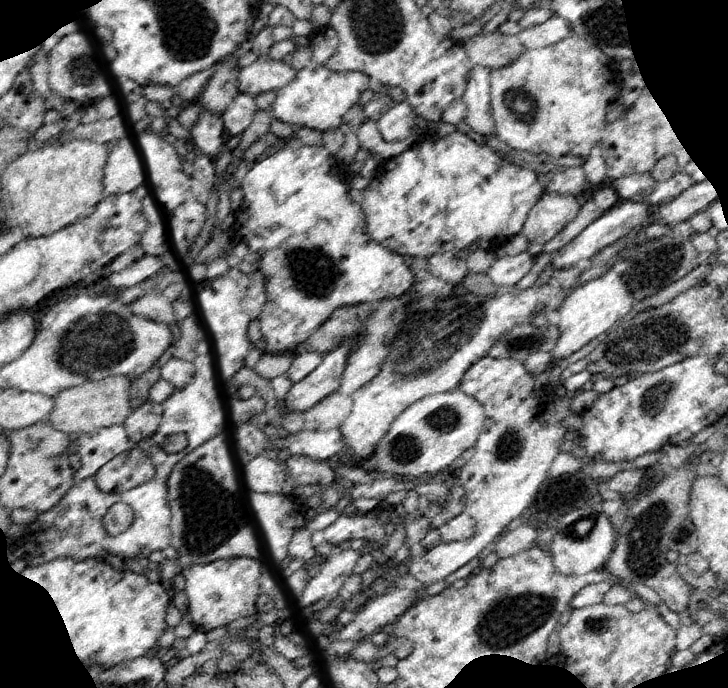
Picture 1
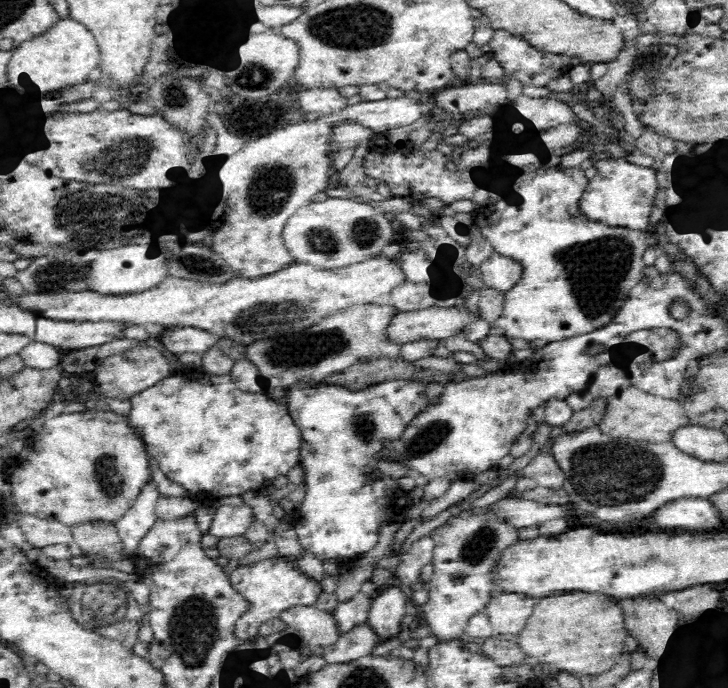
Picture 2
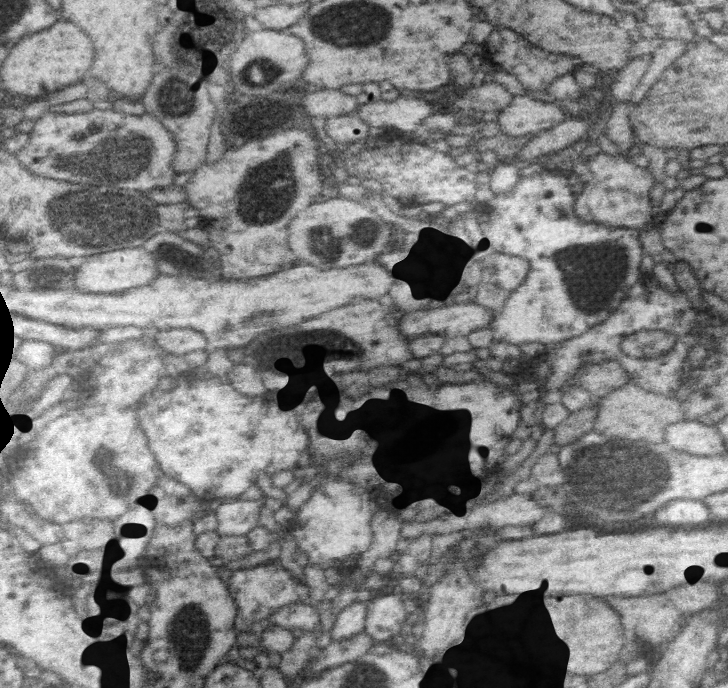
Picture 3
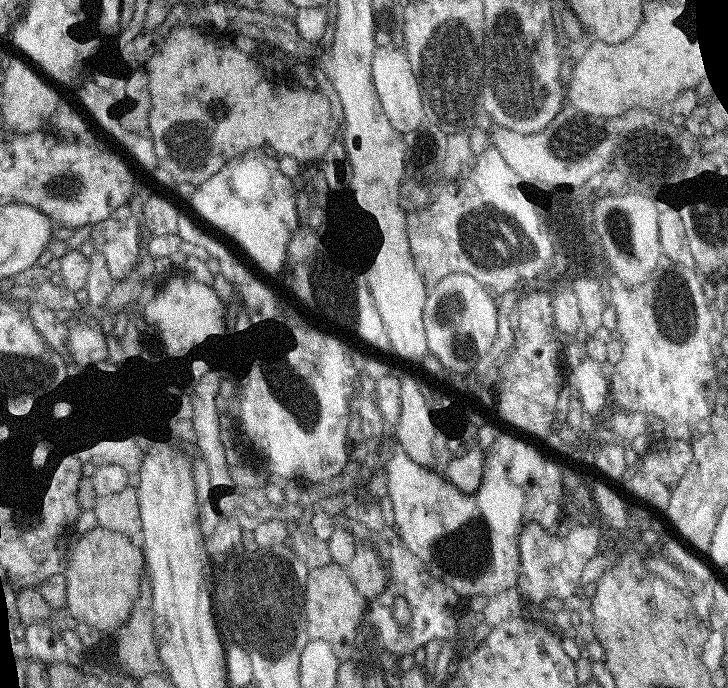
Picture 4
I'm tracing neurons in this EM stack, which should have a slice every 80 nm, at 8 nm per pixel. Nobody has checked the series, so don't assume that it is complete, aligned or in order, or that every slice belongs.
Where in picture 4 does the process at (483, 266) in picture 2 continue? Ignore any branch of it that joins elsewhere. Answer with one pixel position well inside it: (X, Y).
(464, 471)

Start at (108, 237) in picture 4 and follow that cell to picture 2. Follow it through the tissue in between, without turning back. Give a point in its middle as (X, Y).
(269, 587)

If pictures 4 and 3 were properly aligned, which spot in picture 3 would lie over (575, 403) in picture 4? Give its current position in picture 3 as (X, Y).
(432, 128)

